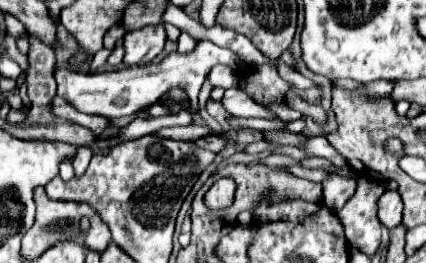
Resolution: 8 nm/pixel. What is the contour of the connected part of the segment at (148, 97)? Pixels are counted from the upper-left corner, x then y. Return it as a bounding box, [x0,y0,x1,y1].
[54,40,244,118]

